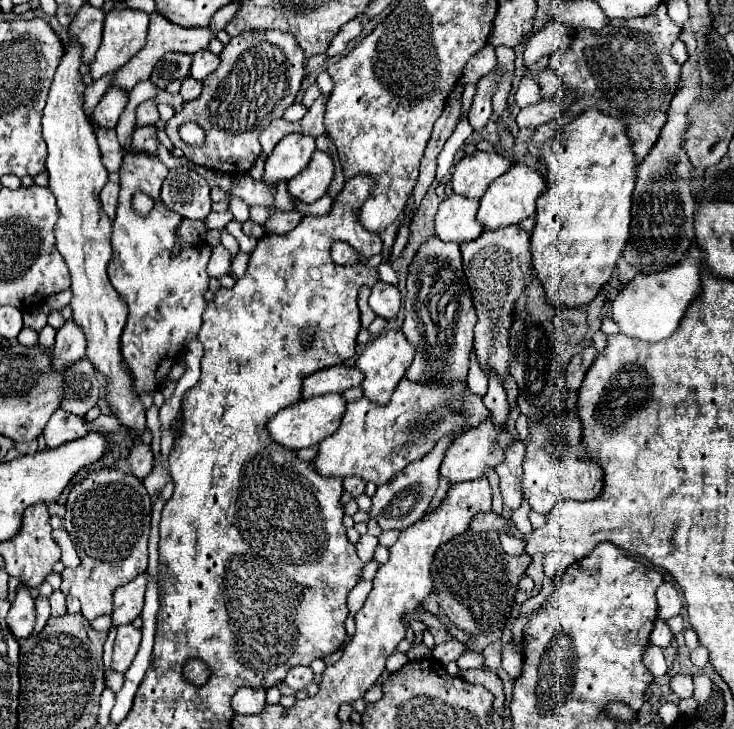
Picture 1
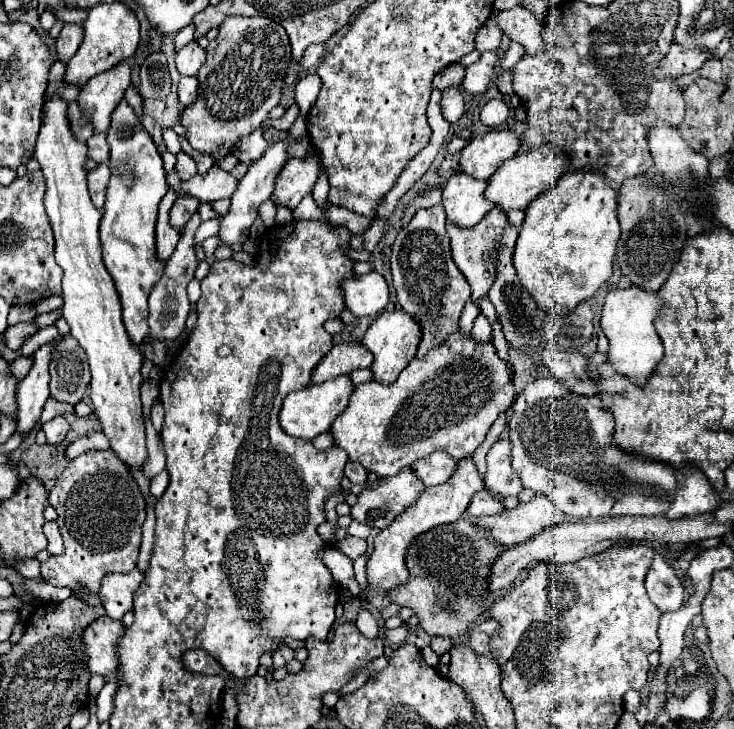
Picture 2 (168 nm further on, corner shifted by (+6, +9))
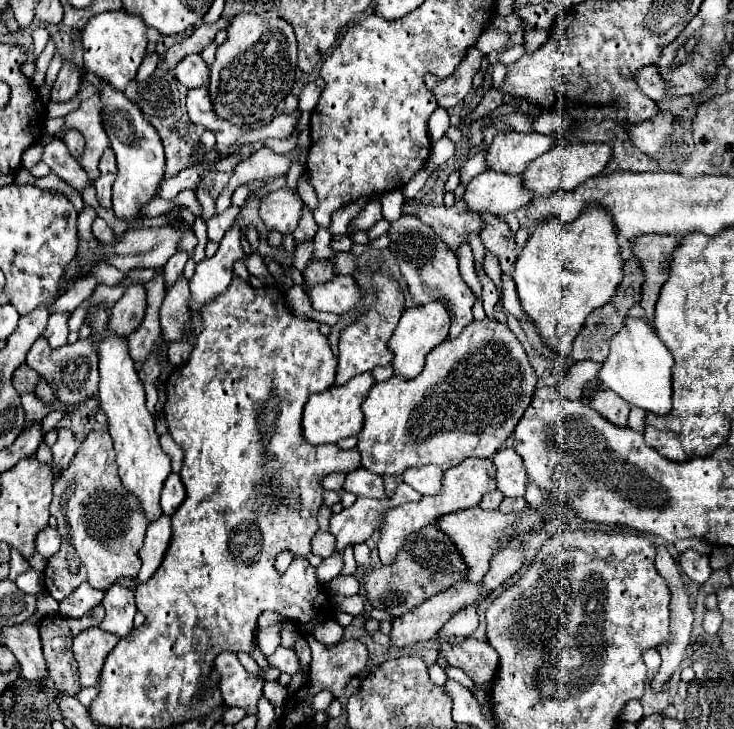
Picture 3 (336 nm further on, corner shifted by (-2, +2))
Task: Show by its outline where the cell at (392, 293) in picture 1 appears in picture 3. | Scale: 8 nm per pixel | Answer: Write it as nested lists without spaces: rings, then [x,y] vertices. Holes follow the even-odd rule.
[[[335,276],[331,278],[329,282],[323,282],[323,284],[315,284],[315,286],[305,286],[301,284],[301,288],[305,290],[313,310],[317,312],[333,312],[333,314],[345,314],[349,310],[353,310],[361,298],[361,292],[355,284],[355,280],[351,276]]]

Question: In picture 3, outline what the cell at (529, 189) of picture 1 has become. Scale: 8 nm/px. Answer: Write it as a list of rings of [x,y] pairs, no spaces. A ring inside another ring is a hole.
[[[567,144],[567,146],[553,146],[545,156],[533,160],[527,170],[523,172],[525,188],[533,190],[535,196],[551,194],[553,190],[573,190],[587,178],[601,174],[611,158],[609,144]]]

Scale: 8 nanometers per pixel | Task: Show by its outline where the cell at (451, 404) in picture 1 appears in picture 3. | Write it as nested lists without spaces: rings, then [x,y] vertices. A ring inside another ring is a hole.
[[[483,318],[483,320],[473,320],[471,324],[465,326],[465,330],[457,336],[457,338],[447,338],[445,342],[441,342],[439,346],[435,346],[429,354],[427,354],[427,362],[425,362],[425,368],[423,372],[417,376],[417,378],[411,378],[411,380],[405,380],[401,376],[391,376],[389,380],[385,382],[377,382],[371,390],[369,390],[369,396],[365,398],[363,402],[363,414],[365,414],[365,424],[363,424],[363,430],[357,434],[357,450],[361,454],[361,466],[375,472],[375,474],[387,474],[387,476],[401,476],[403,470],[411,468],[411,466],[425,466],[425,464],[435,464],[439,466],[441,470],[447,470],[447,468],[453,468],[453,466],[459,466],[465,458],[493,458],[493,454],[503,446],[503,442],[513,434],[517,422],[521,420],[525,408],[529,406],[531,402],[531,396],[533,396],[533,390],[535,390],[535,384],[537,384],[537,376],[535,376],[535,370],[533,366],[529,364],[529,358],[527,358],[527,352],[523,348],[523,344],[517,340],[517,336],[505,326],[505,322],[499,322],[499,320],[491,320],[491,318]]]

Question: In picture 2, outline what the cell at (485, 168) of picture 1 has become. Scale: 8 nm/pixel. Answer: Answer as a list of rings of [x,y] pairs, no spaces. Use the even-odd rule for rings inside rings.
[[[489,131],[485,135],[473,137],[459,157],[461,173],[475,179],[487,181],[497,165],[511,159],[521,147],[519,137],[513,131]]]

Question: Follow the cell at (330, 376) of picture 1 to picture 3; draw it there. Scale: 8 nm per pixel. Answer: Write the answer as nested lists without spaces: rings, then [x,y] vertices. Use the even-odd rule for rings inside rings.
[[[385,272],[373,274],[371,284],[373,284],[373,294],[375,294],[375,302],[373,302],[371,310],[367,310],[351,326],[341,330],[339,356],[337,356],[339,366],[337,366],[337,380],[335,380],[337,386],[349,382],[357,374],[373,370],[375,366],[387,366],[393,360],[393,352],[387,348],[387,342],[405,310],[405,296],[403,296],[399,282],[391,276],[387,276]]]

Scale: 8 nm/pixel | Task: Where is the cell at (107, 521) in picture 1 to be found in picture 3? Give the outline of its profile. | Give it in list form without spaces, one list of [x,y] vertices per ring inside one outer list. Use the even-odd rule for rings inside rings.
[[[89,432],[87,438],[83,440],[81,448],[73,456],[69,468],[65,468],[55,478],[50,514],[57,519],[57,530],[63,537],[59,552],[53,558],[47,560],[47,568],[45,568],[45,588],[47,588],[47,592],[55,600],[67,598],[81,582],[89,582],[93,588],[107,590],[119,576],[137,576],[139,574],[139,570],[141,570],[139,550],[143,548],[143,538],[145,538],[147,522],[145,522],[145,516],[141,514],[141,506],[137,506],[137,500],[131,494],[125,494],[125,490],[121,490],[121,482],[117,478],[117,466],[115,466],[113,440],[111,440],[111,436],[107,432]],[[71,484],[75,484],[77,490],[75,490],[73,498],[69,500],[69,504],[65,508],[65,514],[61,514],[61,506],[59,506],[61,494]],[[69,544],[75,546],[79,558],[81,558],[79,574],[69,574],[69,570],[67,570],[67,558],[65,556],[67,556]]]

